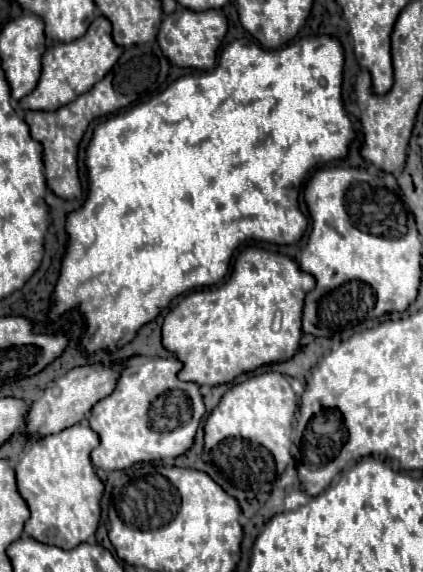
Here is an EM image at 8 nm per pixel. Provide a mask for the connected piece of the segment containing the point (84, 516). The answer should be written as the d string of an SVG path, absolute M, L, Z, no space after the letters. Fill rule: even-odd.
M75 424L33 442L17 462L17 490L31 512L25 532L37 542L71 550L95 536L101 516L99 498L103 496L103 484L95 474L89 452L97 444L99 436L87 424Z

